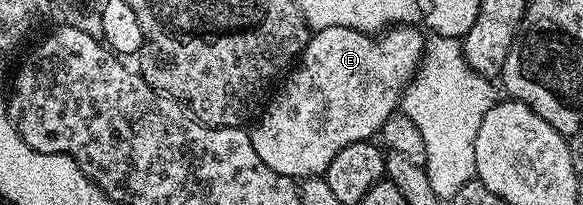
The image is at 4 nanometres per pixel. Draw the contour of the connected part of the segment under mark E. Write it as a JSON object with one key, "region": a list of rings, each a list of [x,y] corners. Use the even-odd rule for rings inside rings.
{"region":[[[347,26],[316,29],[295,67],[284,77],[285,85],[276,89],[277,97],[268,101],[269,109],[266,112],[264,109],[252,125],[249,137],[259,158],[263,158],[271,170],[284,176],[324,177],[327,166],[331,166],[332,159],[343,150],[343,146],[351,146],[351,142],[372,141],[380,133],[383,122],[398,111],[401,95],[413,80],[417,65],[425,54],[426,37],[421,36],[422,29],[418,28],[394,26],[380,34],[351,30]]]}

